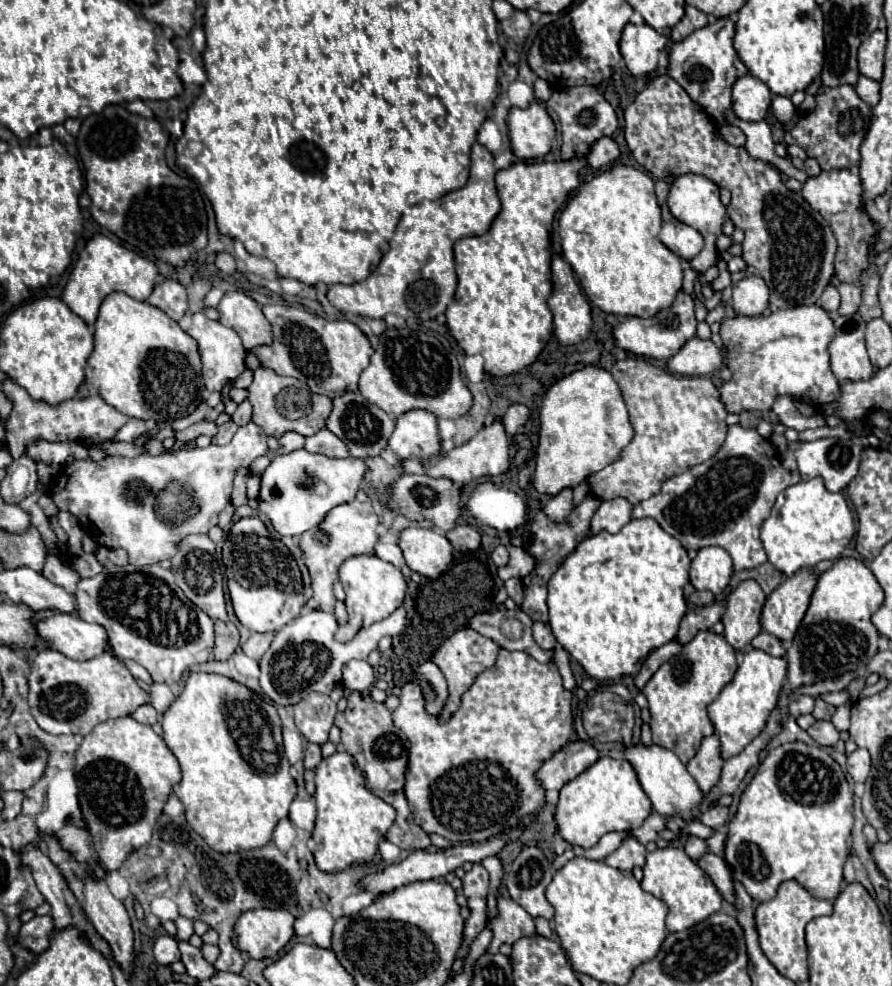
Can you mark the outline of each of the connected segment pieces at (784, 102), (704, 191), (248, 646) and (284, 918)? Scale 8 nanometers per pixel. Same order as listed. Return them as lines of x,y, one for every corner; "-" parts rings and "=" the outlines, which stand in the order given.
775,95
773,101
771,101
771,111
775,115
775,119
779,123
789,123
795,115
797,115
797,107
791,103
789,97
781,97
781,95
=
691,173
689,175
679,175
671,185
667,205
669,205
671,213
673,213
673,217
677,217
681,223
697,229
705,237
703,251
689,261
693,271
705,273
709,267
713,267
717,263
717,237
723,233
721,229
723,229
723,223
727,219
725,205
719,199
719,187
711,179
707,179
703,175
691,175
=
253,633
253,635
247,639
247,643
243,645
245,655
253,657
255,661
259,661
261,655
267,651
271,639
273,639
273,633
263,633
263,635
261,635
261,633
=
245,911
235,923
237,947
249,959
277,957
295,935
293,923
295,917
289,911

